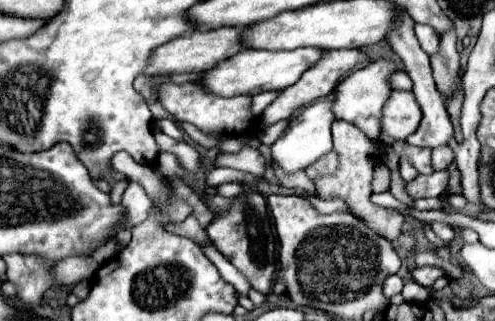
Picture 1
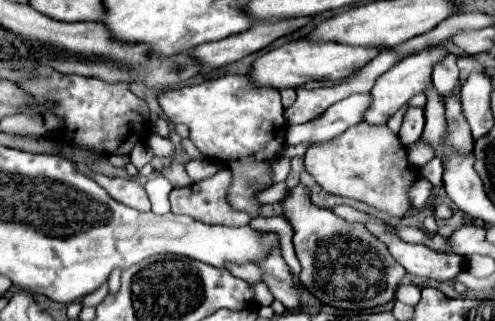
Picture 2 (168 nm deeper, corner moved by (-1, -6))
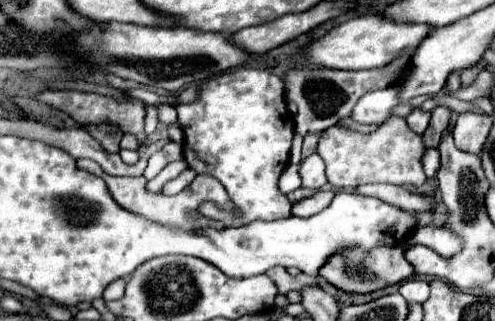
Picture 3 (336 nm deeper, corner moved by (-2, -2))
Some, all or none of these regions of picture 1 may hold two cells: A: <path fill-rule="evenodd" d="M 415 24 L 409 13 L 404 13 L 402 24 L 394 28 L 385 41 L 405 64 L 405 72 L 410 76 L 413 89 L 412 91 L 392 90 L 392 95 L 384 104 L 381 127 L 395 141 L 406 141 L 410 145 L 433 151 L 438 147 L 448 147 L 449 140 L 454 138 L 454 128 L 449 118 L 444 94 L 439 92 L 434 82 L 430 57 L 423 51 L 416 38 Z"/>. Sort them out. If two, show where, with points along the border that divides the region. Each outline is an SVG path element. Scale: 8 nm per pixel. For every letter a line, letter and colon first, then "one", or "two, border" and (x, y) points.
A: two, border (412, 90), (420, 108), (421, 119), (414, 132), (406, 140)

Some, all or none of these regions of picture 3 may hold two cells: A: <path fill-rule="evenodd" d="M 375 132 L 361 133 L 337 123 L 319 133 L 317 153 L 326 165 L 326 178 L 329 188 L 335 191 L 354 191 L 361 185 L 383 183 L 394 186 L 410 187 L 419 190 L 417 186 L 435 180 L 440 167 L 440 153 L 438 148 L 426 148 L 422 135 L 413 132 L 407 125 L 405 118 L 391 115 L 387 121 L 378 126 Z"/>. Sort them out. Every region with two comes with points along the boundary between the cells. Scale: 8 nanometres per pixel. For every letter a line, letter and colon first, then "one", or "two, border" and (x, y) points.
A: two, border (426, 148), (422, 153), (420, 161), (424, 176), (428, 180)

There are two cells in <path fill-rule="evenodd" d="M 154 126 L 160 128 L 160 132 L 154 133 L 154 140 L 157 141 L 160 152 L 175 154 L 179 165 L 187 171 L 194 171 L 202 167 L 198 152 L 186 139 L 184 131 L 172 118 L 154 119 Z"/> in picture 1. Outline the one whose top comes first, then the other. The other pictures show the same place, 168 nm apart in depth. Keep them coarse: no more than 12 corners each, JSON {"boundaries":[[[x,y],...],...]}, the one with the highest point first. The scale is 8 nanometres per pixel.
{"boundaries":[[[172,118],[154,119],[154,126],[174,140],[184,141],[180,123]],[[154,133],[160,152],[175,154],[179,165],[191,172],[202,167],[189,140],[174,140]]]}

